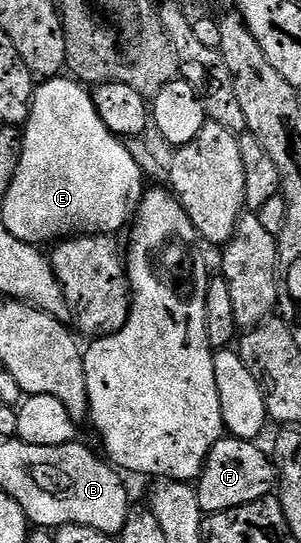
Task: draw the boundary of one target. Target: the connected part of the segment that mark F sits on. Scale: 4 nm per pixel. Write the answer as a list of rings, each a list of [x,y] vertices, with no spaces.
[[[224,436],[214,445],[202,473],[196,479],[196,489],[203,515],[219,514],[244,504],[267,497],[275,489],[276,471],[269,453],[258,447],[259,443],[244,438]]]

